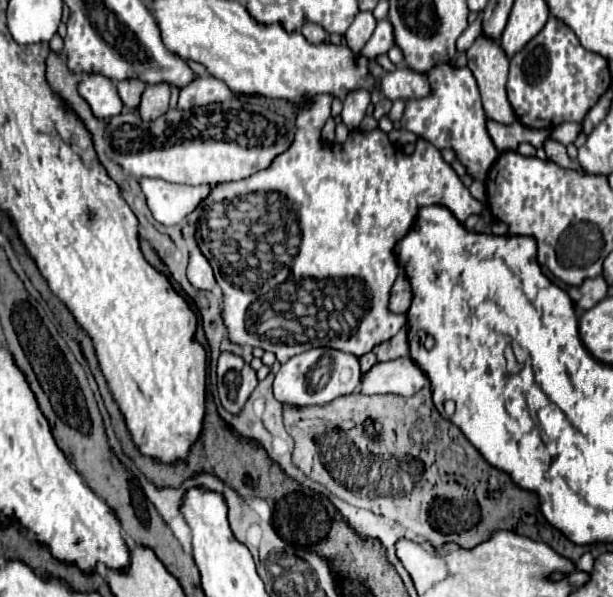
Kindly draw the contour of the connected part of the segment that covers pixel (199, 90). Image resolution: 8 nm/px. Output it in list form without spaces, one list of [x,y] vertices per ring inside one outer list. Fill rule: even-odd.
[[[199,77],[191,85],[181,89],[177,109],[203,107],[207,103],[223,103],[223,101],[231,101],[235,97],[237,97],[237,93],[233,93],[223,81],[219,81],[215,77]]]

